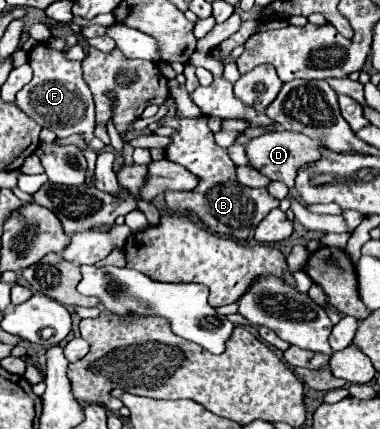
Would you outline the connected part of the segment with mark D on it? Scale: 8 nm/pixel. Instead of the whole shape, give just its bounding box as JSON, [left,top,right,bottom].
[246,132,324,188]

